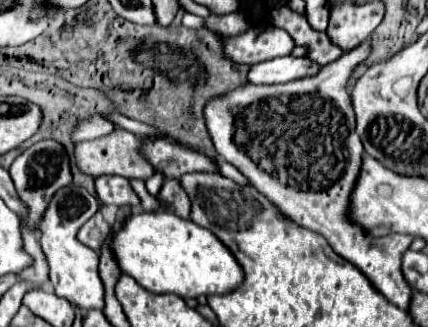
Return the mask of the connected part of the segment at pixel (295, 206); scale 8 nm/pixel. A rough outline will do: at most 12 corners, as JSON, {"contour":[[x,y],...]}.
{"contour":[[372,41],[204,105],[218,157],[408,311],[412,235],[346,223]]}

